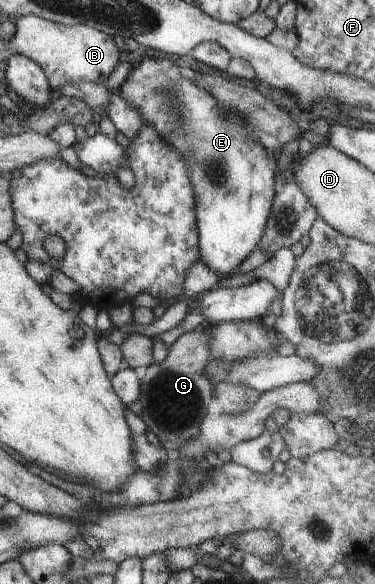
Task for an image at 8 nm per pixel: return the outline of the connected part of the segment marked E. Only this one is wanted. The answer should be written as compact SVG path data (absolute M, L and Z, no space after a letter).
M143 58L138 65L135 65L135 67L129 70L127 78L116 90L133 109L139 111L142 121L147 121L147 123L163 137L165 143L169 143L175 151L179 151L179 155L183 157L183 161L185 161L185 165L187 165L187 175L189 175L189 181L191 181L191 187L193 187L193 197L195 197L195 218L197 219L198 249L201 263L203 263L209 271L213 271L215 275L219 275L219 281L235 274L237 265L255 250L255 245L259 244L259 239L261 239L263 229L265 229L265 223L267 223L267 217L269 217L269 211L271 211L271 203L273 203L275 194L275 175L271 172L271 169L269 169L267 150L258 142L255 135L251 133L251 129L249 129L247 125L243 125L243 121L241 121L239 117L235 117L231 112L227 113L227 111L223 111L223 108L227 108L228 106L222 104L222 102L216 98L215 93L207 93L207 91L203 91L201 87L193 85L189 79L181 77L177 65L173 65L169 59Z

